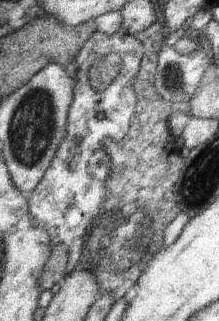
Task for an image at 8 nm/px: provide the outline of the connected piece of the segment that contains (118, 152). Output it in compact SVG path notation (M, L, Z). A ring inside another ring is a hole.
M155 51L154 55L142 57L140 69L133 79L137 104L126 137L118 142L102 141L102 147L112 161L112 173L106 181L110 195L88 227L78 263L96 277L100 292L110 293L115 300L125 297L148 261L165 247L162 228L181 212L172 199L172 187L183 165L184 150L168 127L167 121L173 111L171 103L160 98L153 86L157 61Z

